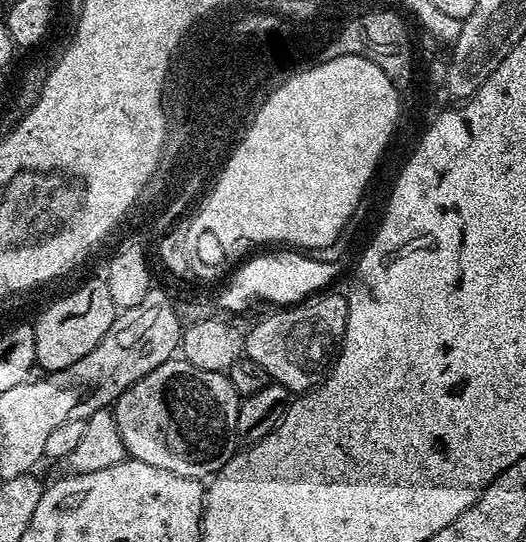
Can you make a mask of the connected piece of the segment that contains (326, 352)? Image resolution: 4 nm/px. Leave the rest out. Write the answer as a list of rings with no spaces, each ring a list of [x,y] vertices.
[[[324,290],[297,304],[280,307],[272,316],[267,316],[264,320],[257,321],[251,329],[246,329],[245,355],[257,362],[257,366],[261,366],[261,370],[265,370],[274,383],[285,386],[293,394],[302,394],[318,388],[330,372],[335,357],[343,346],[347,325],[347,297],[343,294],[338,296],[331,291]]]

